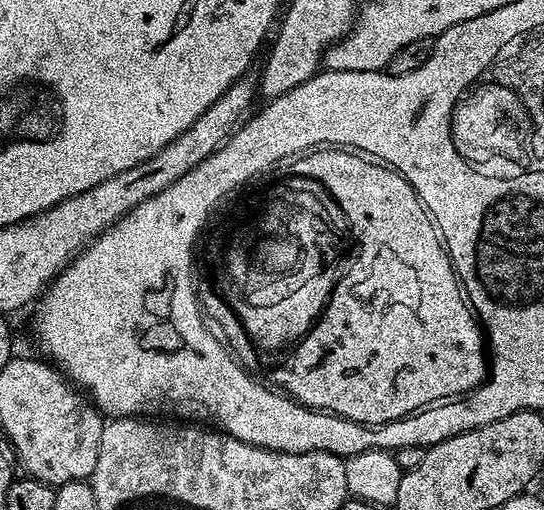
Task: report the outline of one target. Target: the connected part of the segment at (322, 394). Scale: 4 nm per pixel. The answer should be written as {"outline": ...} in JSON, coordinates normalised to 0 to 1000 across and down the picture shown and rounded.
{"outline":[[[579,288],[542,310],[539,310],[537,333],[542,347],[564,347],[585,355],[607,380],[610,390],[625,406],[625,414],[636,425],[642,463],[658,478],[658,498],[643,520],[643,529],[623,541],[619,559],[614,561],[605,584],[590,608],[592,624],[568,639],[566,653],[551,665],[533,704],[529,727],[528,773],[548,786],[553,794],[570,802],[586,802],[592,808],[614,810],[625,818],[658,831],[691,835],[710,827],[724,827],[732,820],[759,816],[785,798],[796,798],[807,790],[818,790],[829,782],[847,780],[868,763],[879,761],[897,739],[897,684],[890,675],[890,647],[849,565],[842,537],[835,531],[835,514],[829,512],[825,496],[820,494],[813,459],[805,455],[783,402],[765,382],[757,369],[730,335],[667,304],[656,296],[645,296],[634,288]]]}

